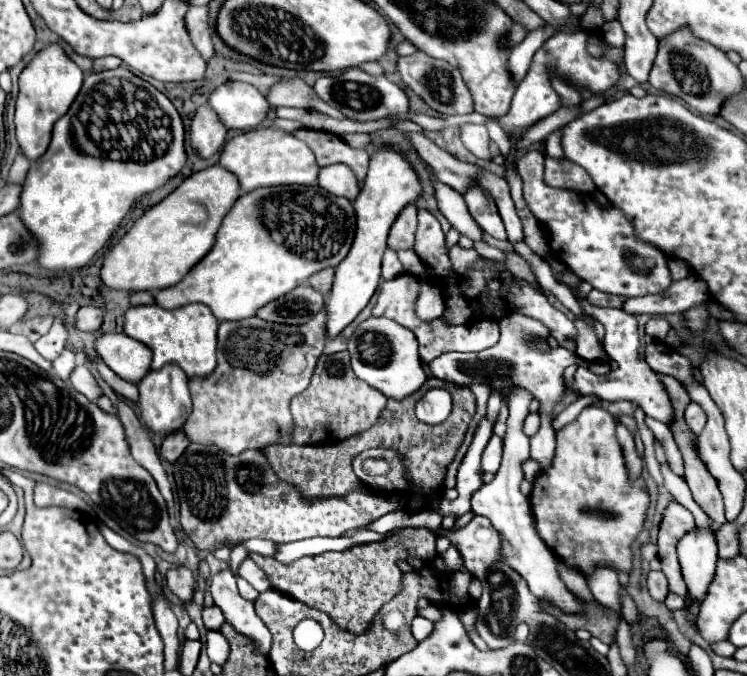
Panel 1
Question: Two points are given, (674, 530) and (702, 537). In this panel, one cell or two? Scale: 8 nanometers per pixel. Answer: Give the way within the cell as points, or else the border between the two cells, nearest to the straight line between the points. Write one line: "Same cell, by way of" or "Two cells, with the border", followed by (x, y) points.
Two cells, with the border (688, 594), (688, 587), (682, 576), (682, 569), (677, 557), (677, 545), (695, 525)

